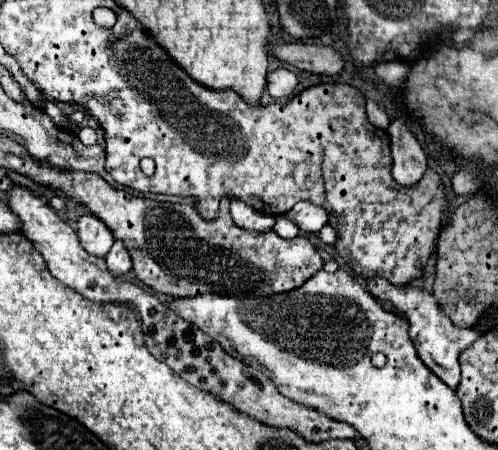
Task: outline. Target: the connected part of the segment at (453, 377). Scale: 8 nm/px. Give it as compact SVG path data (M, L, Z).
M374 278L374 286L366 286L366 290L374 296L374 298L380 298L380 300L390 300L400 312L406 314L408 322L410 322L410 338L414 342L414 348L416 348L416 354L418 358L424 362L424 366L428 366L446 386L450 388L456 388L458 382L460 382L460 366L458 366L458 356L464 348L468 348L478 336L480 332L476 330L464 330L464 328L458 328L454 326L448 316L440 310L438 302L434 300L432 294L424 292L422 288L416 288L416 286L404 286L404 288L398 288L398 286L392 286L390 282L382 280L382 278Z

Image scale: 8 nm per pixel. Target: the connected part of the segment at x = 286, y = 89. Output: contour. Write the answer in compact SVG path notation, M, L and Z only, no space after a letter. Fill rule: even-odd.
M276 68L272 72L268 72L266 76L266 90L272 98L286 98L294 92L298 84L298 78L294 72L286 70L286 68Z

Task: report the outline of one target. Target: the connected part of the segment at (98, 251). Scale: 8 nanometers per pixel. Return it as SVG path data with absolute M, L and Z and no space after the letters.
M88 212L78 220L78 236L80 236L80 244L84 246L84 250L100 258L104 258L114 244L112 232L96 216Z

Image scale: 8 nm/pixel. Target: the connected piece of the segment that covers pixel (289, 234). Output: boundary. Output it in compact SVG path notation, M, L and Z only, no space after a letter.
M276 218L276 224L274 224L274 232L282 238L282 240L292 240L300 234L300 230L296 230L296 224L292 224L290 220L284 220L284 218Z

